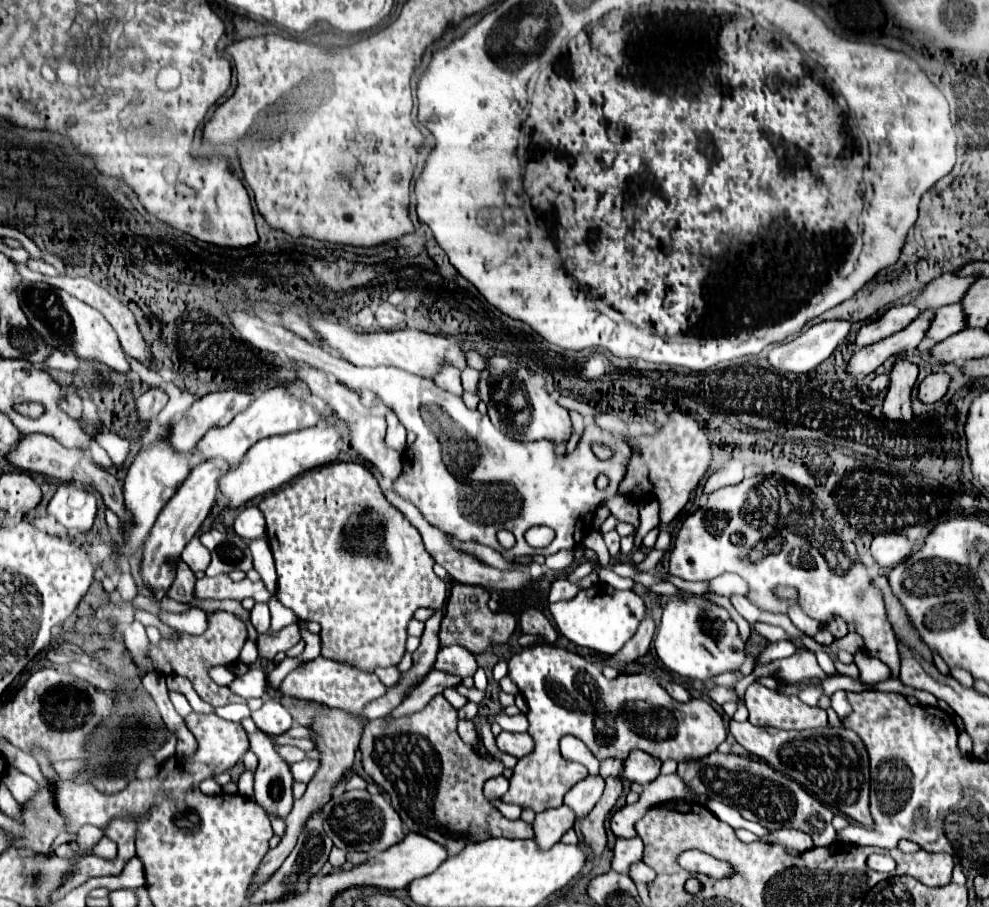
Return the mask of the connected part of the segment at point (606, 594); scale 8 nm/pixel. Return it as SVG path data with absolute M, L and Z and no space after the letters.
M596 582L592 588L578 592L578 596L572 600L550 604L550 612L556 620L558 630L570 642L606 656L616 654L634 636L640 620L644 620L644 616L648 614L644 600L638 594L634 594L632 590L616 590L604 582Z

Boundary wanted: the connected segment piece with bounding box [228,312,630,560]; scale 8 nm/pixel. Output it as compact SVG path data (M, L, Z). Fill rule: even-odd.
M228 312L228 314L230 314L230 320L232 320L234 328L252 346L256 346L260 350L266 350L266 352L272 352L272 354L278 354L278 356L286 356L296 364L304 362L312 368L332 372L342 384L346 384L348 388L356 390L356 392L372 390L376 396L380 396L384 400L384 404L400 418L400 422L416 434L416 440L406 448L406 452L402 456L404 472L394 482L394 490L402 498L410 500L424 514L424 518L430 524L434 524L442 532L454 534L458 540L472 540L472 542L484 544L484 546L490 546L490 548L498 550L500 554L504 552L504 558L508 558L508 560L518 560L518 558L534 556L534 554L550 556L550 554L556 554L558 550L574 548L590 532L590 526L592 526L590 522L592 522L592 516L594 516L596 508L602 506L604 500L608 500L610 496L614 496L618 492L618 484L626 474L626 464L628 464L628 458L630 458L628 444L622 438L618 438L610 432L598 430L594 424L590 424L586 428L582 440L578 442L578 446L572 454L556 454L554 444L548 442L548 440L518 442L518 440L512 440L512 438L504 436L498 428L494 428L494 424L490 422L488 416L482 416L478 410L466 408L462 398L438 388L434 384L434 380L420 378L420 376L414 376L410 372L404 372L404 370L392 368L392 366L358 368L358 366L352 366L350 362L342 360L340 356L334 356L328 350L302 340L300 336L296 336L290 330L284 330L282 326L274 326L274 324L268 324L268 322L260 320L254 314L246 314L246 312ZM596 442L604 442L612 450L612 458L598 460L592 454L592 444L596 444ZM598 474L608 476L608 486L604 490L596 488ZM540 524L554 528L556 538L550 546L534 550L524 540L524 532L528 528L540 526ZM502 528L510 530L516 536L516 544L510 550L502 548L500 542L496 540L496 532L502 530Z

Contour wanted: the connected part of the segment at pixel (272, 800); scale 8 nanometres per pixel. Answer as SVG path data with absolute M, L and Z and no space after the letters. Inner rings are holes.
M250 734L250 750L258 756L254 800L270 816L286 818L292 810L292 774L290 766L274 750L274 742L264 734Z

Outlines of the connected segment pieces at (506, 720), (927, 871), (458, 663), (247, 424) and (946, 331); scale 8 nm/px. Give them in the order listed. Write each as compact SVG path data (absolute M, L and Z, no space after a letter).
M498 714L494 718L500 718L498 726L502 730L510 730L510 732L526 732L528 730L528 718L524 714L516 714L516 716L506 716L506 714Z
M898 848L888 850L896 861L896 871L893 876L912 876L930 888L940 888L950 882L956 862L948 854L930 854L926 850L918 850L914 854L904 854Z
M458 644L440 648L432 668L440 670L440 672L456 672L456 676L462 676L462 678L474 676L474 672L478 670L474 656Z
M276 386L270 390L260 392L254 402L240 412L228 426L224 428L212 428L212 432L206 432L200 438L200 444L196 446L194 454L198 454L202 460L214 460L214 458L222 458L228 462L230 470L236 468L242 460L242 456L246 454L246 450L256 444L262 438L274 436L274 434L288 434L288 432L296 432L296 430L304 430L314 426L320 420L318 412L308 406L306 402L294 398L284 386Z
M950 304L944 308L938 308L934 312L932 324L928 326L928 336L934 342L942 342L948 336L960 332L964 328L964 312L962 312L962 304Z

